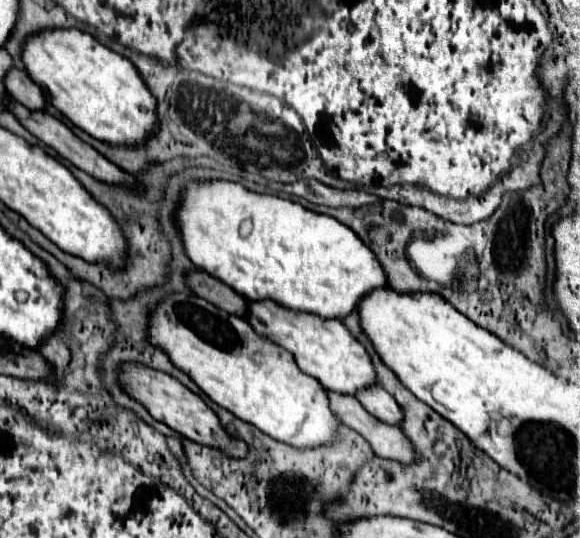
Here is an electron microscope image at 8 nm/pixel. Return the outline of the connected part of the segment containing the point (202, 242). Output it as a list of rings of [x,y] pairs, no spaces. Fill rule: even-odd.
[[[216,180],[188,184],[178,210],[178,226],[190,260],[214,278],[232,286],[232,290],[246,300],[272,300],[288,310],[332,320],[354,312],[372,290],[388,288],[388,278],[384,278],[384,268],[376,262],[376,254],[372,254],[348,226],[336,222],[332,216],[306,210],[296,202],[268,194],[254,194],[236,182]]]

